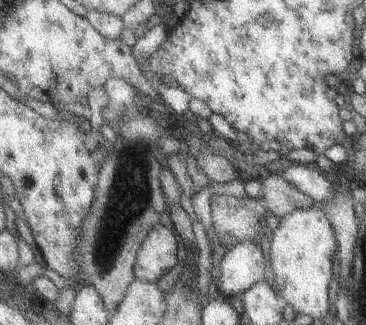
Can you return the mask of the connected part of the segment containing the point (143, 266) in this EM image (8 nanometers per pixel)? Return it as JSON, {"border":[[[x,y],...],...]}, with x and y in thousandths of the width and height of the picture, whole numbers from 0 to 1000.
{"border":[[[432,686],[393,732],[377,769],[366,858],[429,868],[486,812],[486,745],[478,714]]]}

